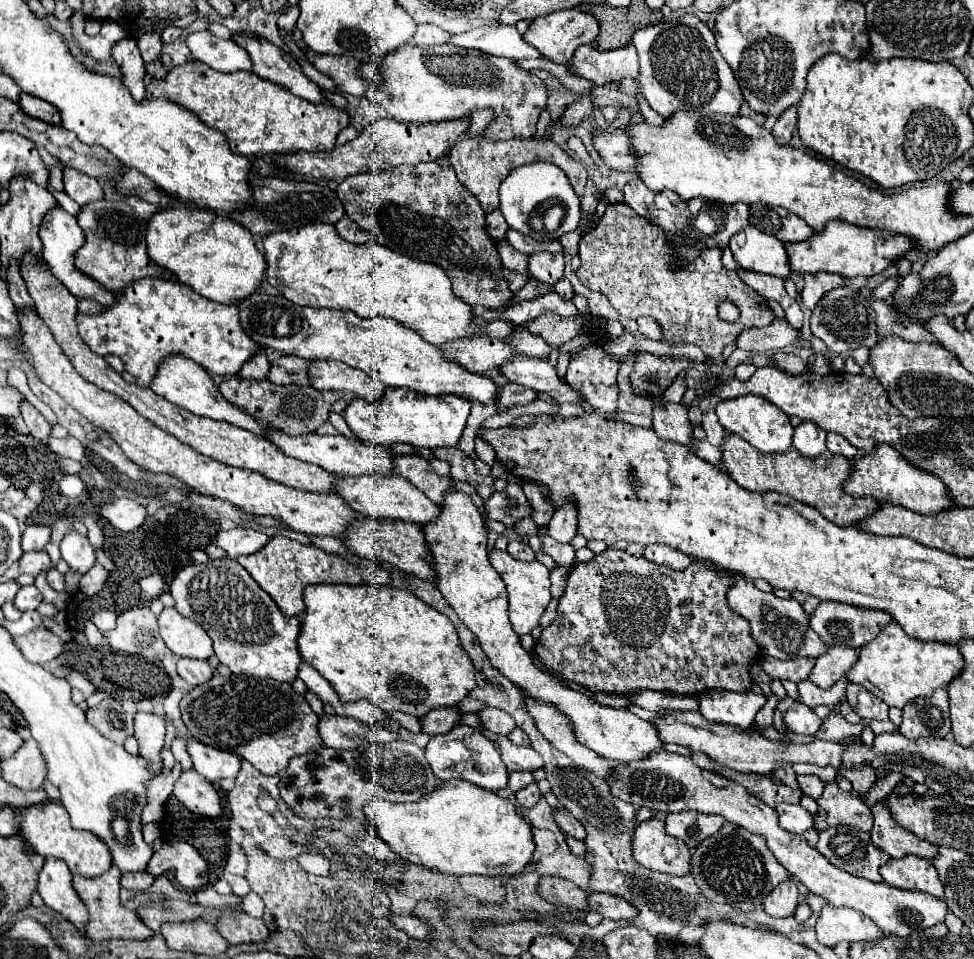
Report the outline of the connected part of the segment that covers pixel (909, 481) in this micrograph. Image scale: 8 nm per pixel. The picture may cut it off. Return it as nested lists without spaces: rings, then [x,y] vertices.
[[[877,444],[873,452],[855,456],[851,464],[853,472],[843,482],[843,490],[847,490],[847,494],[871,496],[877,502],[893,502],[919,514],[937,514],[939,510],[953,506],[951,498],[945,494],[947,488],[933,474],[917,470],[915,466],[905,462],[905,458],[901,458],[897,450],[893,450],[887,444]]]

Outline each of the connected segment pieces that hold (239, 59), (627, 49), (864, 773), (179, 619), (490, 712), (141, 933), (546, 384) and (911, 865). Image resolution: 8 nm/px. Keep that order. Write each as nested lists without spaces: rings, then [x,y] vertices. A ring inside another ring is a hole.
[[[209,30],[189,34],[185,44],[195,60],[201,60],[219,72],[251,70],[251,60],[241,46],[237,46],[233,40],[219,40]]]
[[[633,44],[607,52],[599,52],[593,46],[579,46],[567,66],[573,76],[585,78],[595,86],[639,78],[639,60]]]
[[[863,766],[863,770],[847,770],[845,778],[853,784],[853,790],[861,796],[865,792],[869,792],[873,788],[873,784],[877,782],[875,770],[867,770],[867,766]]]
[[[165,608],[159,614],[159,632],[167,648],[181,658],[207,660],[213,656],[213,642],[207,632],[175,608]]]
[[[485,706],[485,708],[481,708],[479,712],[477,712],[477,716],[479,716],[479,720],[481,720],[481,724],[487,728],[487,730],[491,730],[491,732],[495,732],[495,734],[509,734],[513,728],[515,728],[515,720],[509,716],[509,714],[505,714],[503,710],[497,710],[497,708],[489,708],[489,706]]]
[[[111,866],[103,876],[99,878],[73,878],[73,888],[79,894],[79,898],[85,902],[87,910],[89,910],[89,924],[87,924],[87,938],[91,938],[93,942],[101,942],[101,940],[115,940],[115,938],[127,938],[127,940],[147,940],[153,936],[153,932],[141,922],[141,918],[127,910],[125,906],[121,906],[119,902],[119,868]]]
[[[517,354],[517,358],[501,364],[497,370],[509,382],[521,384],[521,386],[537,390],[537,392],[547,392],[551,398],[559,400],[561,404],[579,402],[579,392],[571,390],[571,386],[567,386],[567,382],[559,380],[555,368],[547,360],[527,358],[523,354]]]
[[[919,856],[891,858],[881,866],[881,876],[887,884],[901,890],[919,890],[943,900],[943,884],[937,876],[935,866]]]

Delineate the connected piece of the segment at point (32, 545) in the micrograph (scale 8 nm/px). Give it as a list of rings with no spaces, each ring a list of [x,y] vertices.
[[[39,524],[27,526],[25,532],[23,532],[23,538],[21,538],[23,552],[43,550],[47,546],[47,542],[49,542],[49,536],[51,536],[51,528],[49,526],[39,526]]]

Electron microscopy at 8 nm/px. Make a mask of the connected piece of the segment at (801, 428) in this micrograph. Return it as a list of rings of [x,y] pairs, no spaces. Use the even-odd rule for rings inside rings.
[[[805,422],[795,428],[793,446],[809,458],[823,454],[825,448],[825,432],[815,422]]]

